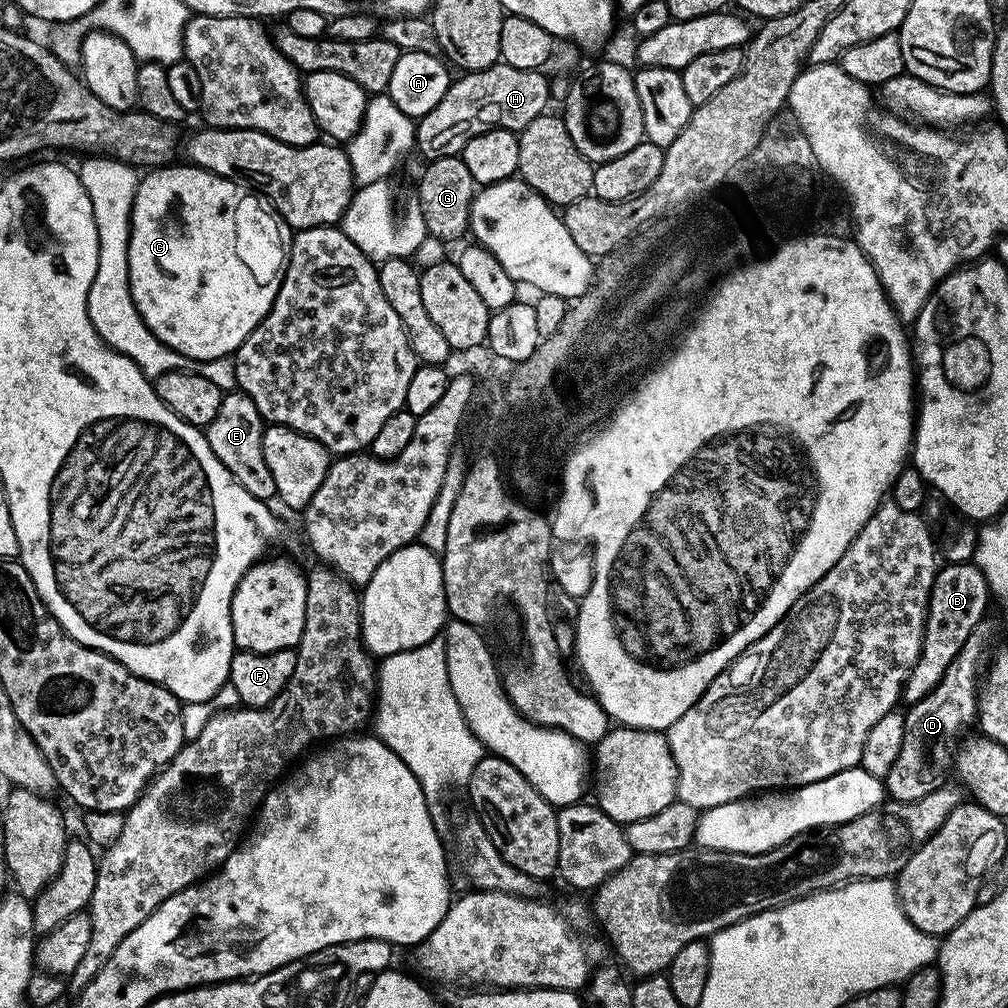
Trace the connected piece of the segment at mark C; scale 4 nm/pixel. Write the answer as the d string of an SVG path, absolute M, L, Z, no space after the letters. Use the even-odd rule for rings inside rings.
M157 166L147 174L141 175L140 184L134 194L132 207L132 233L130 234L130 294L134 298L134 306L146 322L148 329L168 348L182 354L191 360L217 360L223 356L232 356L242 342L266 318L270 306L280 289L282 273L286 267L286 236L285 225L280 219L280 213L247 183L228 180L224 176L215 176L204 168L183 166Z

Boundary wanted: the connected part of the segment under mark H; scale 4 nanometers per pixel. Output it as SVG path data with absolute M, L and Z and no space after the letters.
M498 63L486 70L477 72L465 72L457 75L449 83L446 94L430 114L419 117L416 120L415 151L424 155L425 161L446 158L447 156L460 156L463 153L466 142L470 142L472 136L480 132L486 132L490 128L505 128L519 134L523 128L530 126L534 118L545 115L547 104L550 104L550 80L544 77L540 70L518 70L506 63Z

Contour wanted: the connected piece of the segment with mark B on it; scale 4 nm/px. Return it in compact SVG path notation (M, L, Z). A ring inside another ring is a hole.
M975 562L967 564L945 563L939 569L934 578L932 593L928 599L928 617L924 620L924 637L922 638L922 650L915 666L910 670L910 674L904 683L902 700L905 705L917 704L946 674L946 666L954 662L954 654L962 650L966 638L970 638L970 630L978 626L980 620L985 619L990 601L988 583L978 570Z

